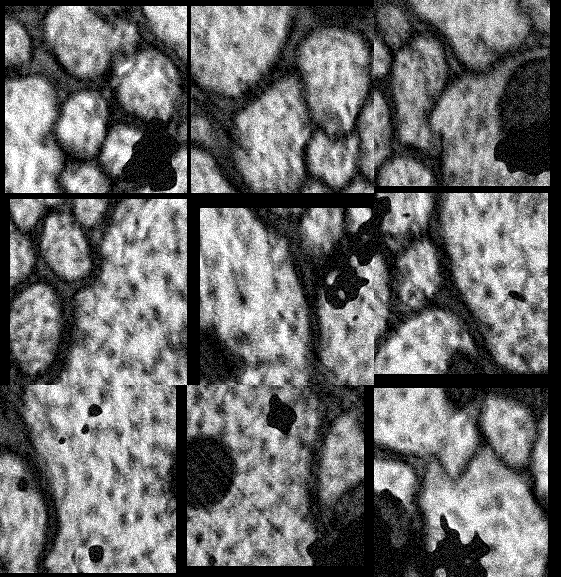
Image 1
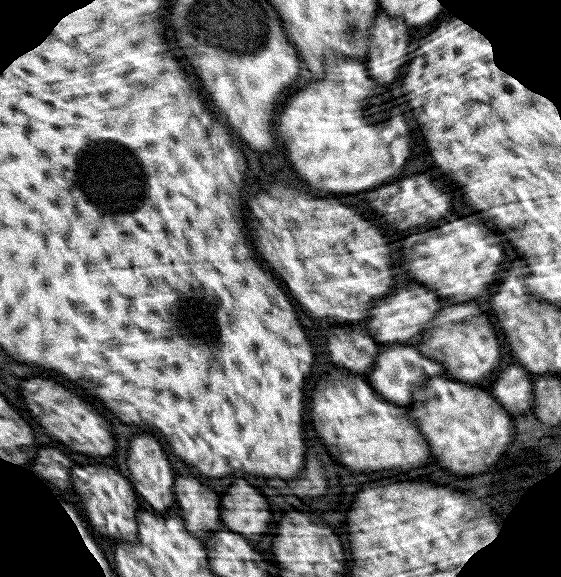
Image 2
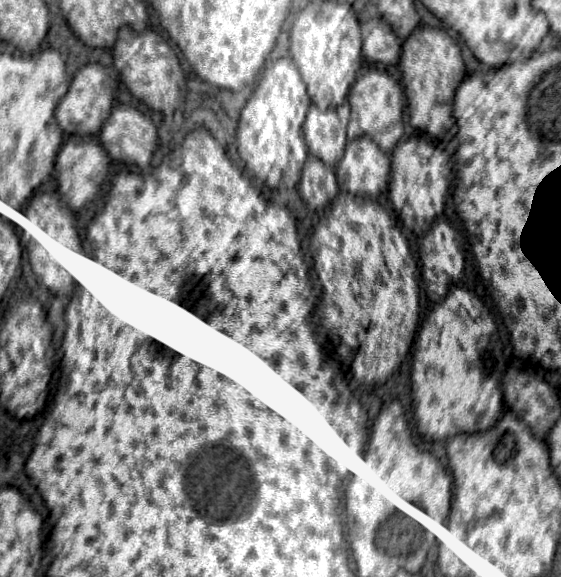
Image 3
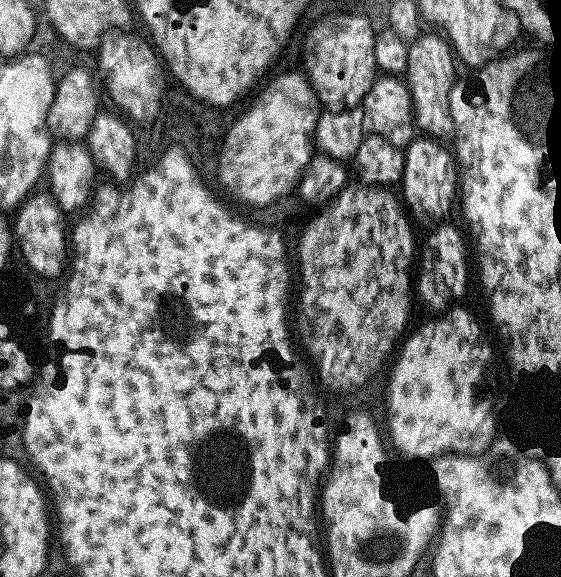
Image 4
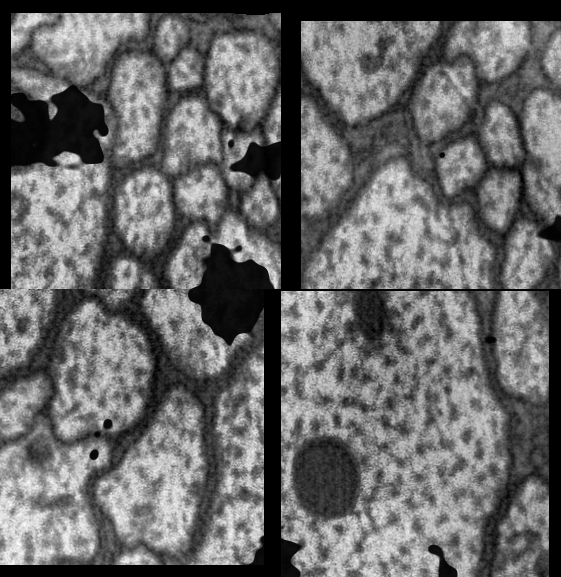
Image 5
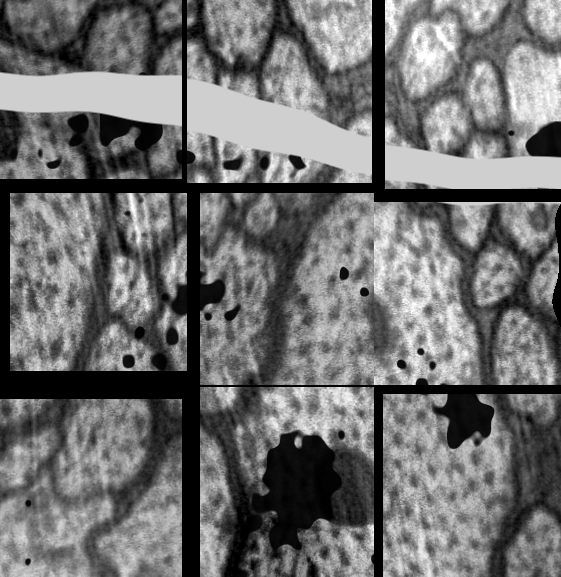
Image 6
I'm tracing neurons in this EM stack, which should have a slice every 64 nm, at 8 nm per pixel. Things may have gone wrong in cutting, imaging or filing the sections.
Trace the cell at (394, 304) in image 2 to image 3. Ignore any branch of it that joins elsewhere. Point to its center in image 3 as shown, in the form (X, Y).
(364, 169)

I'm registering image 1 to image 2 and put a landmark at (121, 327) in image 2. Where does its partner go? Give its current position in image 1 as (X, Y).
(143, 372)

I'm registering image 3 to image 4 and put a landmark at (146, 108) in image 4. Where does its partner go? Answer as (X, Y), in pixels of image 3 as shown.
(164, 97)

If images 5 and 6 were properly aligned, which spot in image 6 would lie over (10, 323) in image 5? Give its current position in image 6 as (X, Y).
(46, 344)

